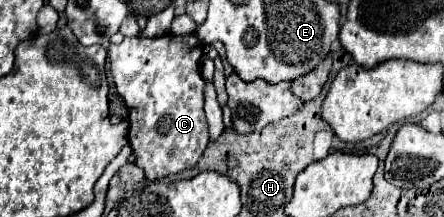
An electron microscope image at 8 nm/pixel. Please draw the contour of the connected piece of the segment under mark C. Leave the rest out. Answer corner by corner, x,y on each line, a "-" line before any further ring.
161,35
161,37
127,37
119,45
109,45
111,75
117,93
123,97
129,109
129,145
135,155
135,165
139,165
149,181
175,175
179,171
191,169
203,155
209,143
209,127
203,111
203,87
201,77
201,57
203,49
199,39
191,35

